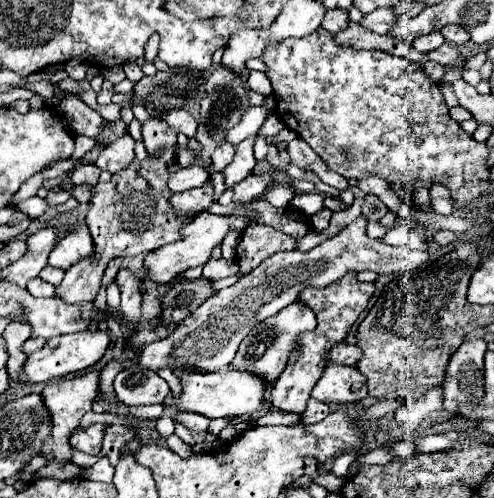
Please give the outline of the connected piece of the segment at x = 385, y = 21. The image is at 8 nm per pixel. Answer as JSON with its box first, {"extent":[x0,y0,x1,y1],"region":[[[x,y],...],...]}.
{"extent":[361,8,397,34],"region":[[[377,8],[377,10],[373,10],[373,12],[369,12],[369,14],[365,14],[365,16],[361,18],[361,26],[367,28],[369,32],[385,34],[385,32],[389,32],[389,28],[393,26],[393,20],[395,20],[395,18],[397,18],[397,16],[393,14],[391,8]]]}

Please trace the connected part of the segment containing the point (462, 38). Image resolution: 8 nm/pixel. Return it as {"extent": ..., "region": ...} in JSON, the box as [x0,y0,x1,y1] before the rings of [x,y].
{"extent":[441,24,469,46],"region":[[[449,24],[449,26],[441,28],[441,34],[443,34],[443,38],[445,38],[447,42],[453,42],[453,44],[457,44],[457,46],[463,46],[463,44],[469,42],[469,32],[467,32],[467,28],[461,28],[459,24]]]}

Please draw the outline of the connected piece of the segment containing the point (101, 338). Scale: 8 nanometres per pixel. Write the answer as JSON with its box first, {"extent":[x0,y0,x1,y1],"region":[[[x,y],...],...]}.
{"extent":[23,330,111,382],"region":[[[85,330],[85,332],[77,332],[77,334],[67,334],[67,336],[55,336],[51,340],[47,340],[45,348],[37,350],[35,354],[31,354],[27,358],[23,374],[29,382],[51,382],[55,378],[81,372],[105,356],[109,342],[111,342],[109,334],[101,332],[101,330],[95,330],[95,332]]]}

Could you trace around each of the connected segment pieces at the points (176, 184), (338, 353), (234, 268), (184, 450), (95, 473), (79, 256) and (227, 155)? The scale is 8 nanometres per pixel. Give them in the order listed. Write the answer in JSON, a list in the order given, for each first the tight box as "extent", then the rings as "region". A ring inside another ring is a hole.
[{"extent":[167,166,209,194],"region":[[[189,166],[189,168],[181,168],[175,174],[171,174],[167,180],[167,186],[175,194],[175,192],[189,190],[189,188],[201,187],[207,178],[209,178],[207,170],[203,170],[199,166]]]},{"extent":[327,342,361,366],"region":[[[339,342],[337,346],[331,348],[327,364],[343,364],[343,366],[355,366],[357,360],[361,358],[361,350],[355,344]]]},{"extent":[202,259,239,280],"region":[[[210,259],[203,265],[202,275],[210,280],[223,279],[239,272],[239,265],[233,260]]]},{"extent":[166,433,192,458],"region":[[[175,433],[167,437],[166,442],[169,448],[182,458],[187,458],[192,453],[192,449],[186,445]]]},{"extent":[81,456,113,482],"region":[[[101,456],[97,464],[93,464],[91,468],[81,470],[81,476],[87,480],[97,480],[97,482],[111,482],[113,478],[113,466],[109,464],[107,456]]]},{"extent":[49,224,93,270],"region":[[[75,224],[75,228],[65,236],[61,236],[59,242],[55,244],[49,256],[49,264],[61,270],[69,270],[75,262],[89,258],[91,254],[93,254],[93,240],[89,228],[85,224]]]},{"extent":[211,143,235,171],"region":[[[224,143],[216,148],[211,159],[214,163],[214,169],[217,171],[223,170],[233,160],[235,155],[235,147],[230,143]]]}]

